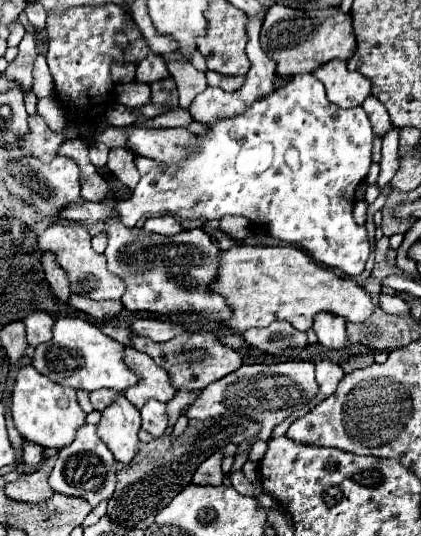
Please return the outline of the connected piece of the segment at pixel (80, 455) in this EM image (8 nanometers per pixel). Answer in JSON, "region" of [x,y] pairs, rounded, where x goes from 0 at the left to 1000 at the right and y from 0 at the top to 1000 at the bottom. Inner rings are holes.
{"region":[[[202,791],[197,799],[188,799],[178,821],[159,836],[140,840],[135,851],[140,851],[135,866],[116,888],[116,907],[131,918],[145,918],[154,925],[197,929],[221,948],[235,944],[245,933],[259,933],[259,925],[268,925],[283,869],[278,869],[278,858],[264,851],[264,840],[230,813],[230,799],[221,791]],[[240,873],[254,877],[254,888],[235,881]]]}

